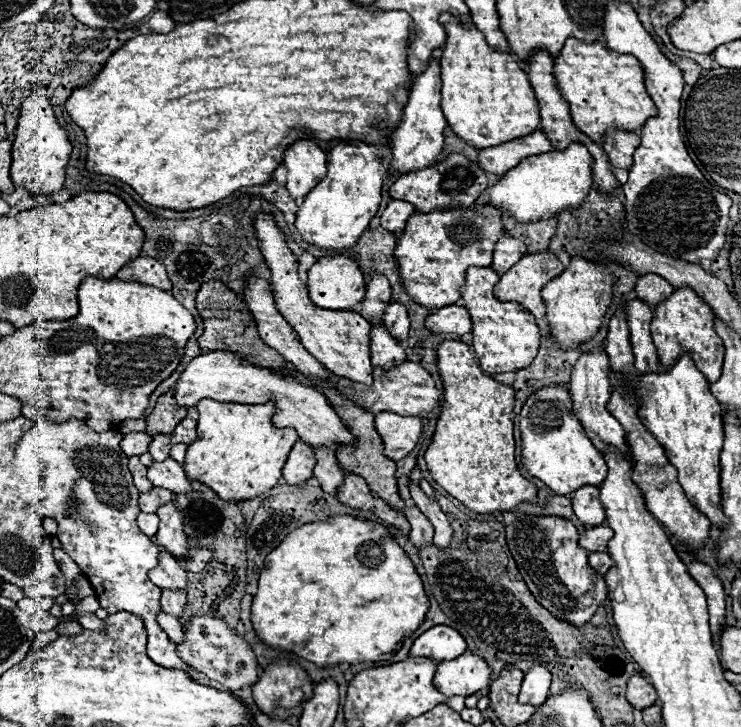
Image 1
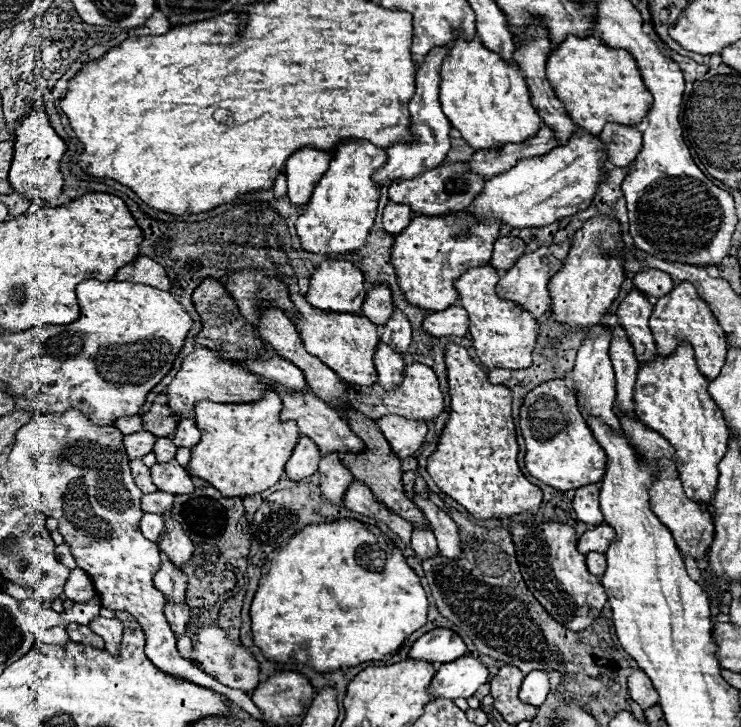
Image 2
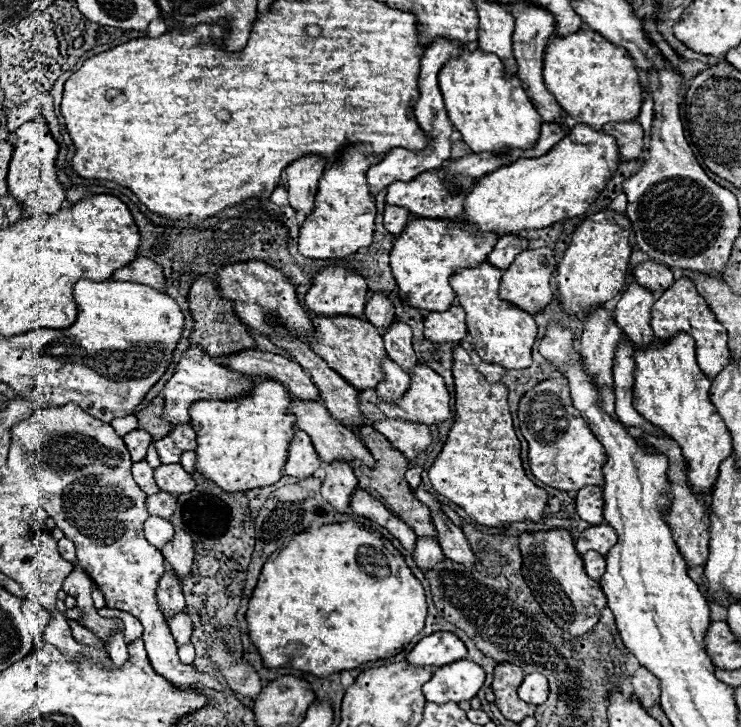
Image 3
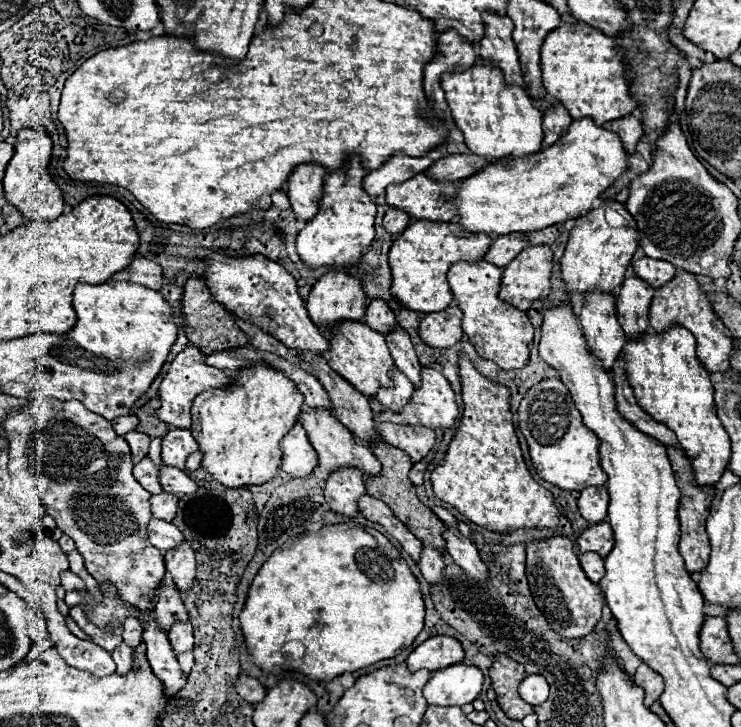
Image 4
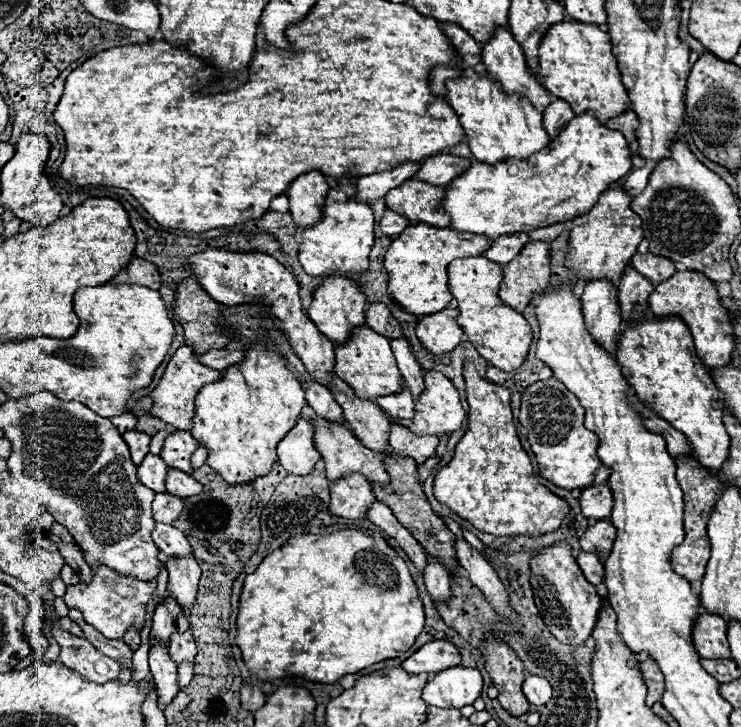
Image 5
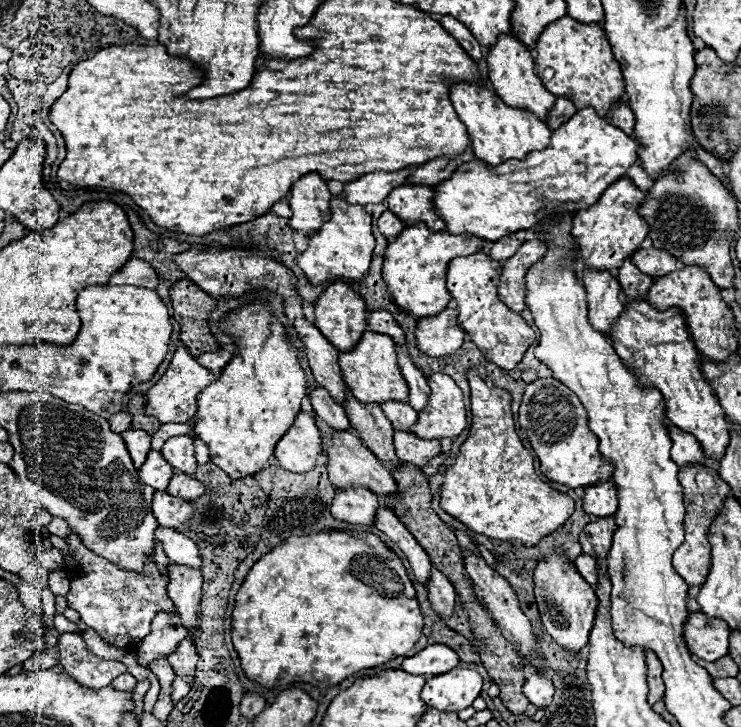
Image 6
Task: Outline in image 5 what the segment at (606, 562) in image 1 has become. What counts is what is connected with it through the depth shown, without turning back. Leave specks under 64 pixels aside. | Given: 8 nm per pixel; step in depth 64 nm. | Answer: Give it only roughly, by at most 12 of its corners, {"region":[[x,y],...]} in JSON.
{"region":[[594,554],[576,556],[580,570],[590,584],[602,582],[604,566]]}

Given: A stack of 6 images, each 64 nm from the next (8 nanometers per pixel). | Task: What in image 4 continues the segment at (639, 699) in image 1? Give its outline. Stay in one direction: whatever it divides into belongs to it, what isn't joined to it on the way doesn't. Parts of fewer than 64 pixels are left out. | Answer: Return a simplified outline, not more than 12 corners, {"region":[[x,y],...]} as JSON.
{"region":[[640,664],[634,680],[646,692],[644,706],[660,698],[664,684],[648,664]]}

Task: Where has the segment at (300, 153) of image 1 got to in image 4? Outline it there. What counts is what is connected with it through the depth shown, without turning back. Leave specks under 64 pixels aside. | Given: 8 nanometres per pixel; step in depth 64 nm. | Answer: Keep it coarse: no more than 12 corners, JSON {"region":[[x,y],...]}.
{"region":[[302,164],[288,178],[292,210],[304,222],[318,214],[326,170]]}

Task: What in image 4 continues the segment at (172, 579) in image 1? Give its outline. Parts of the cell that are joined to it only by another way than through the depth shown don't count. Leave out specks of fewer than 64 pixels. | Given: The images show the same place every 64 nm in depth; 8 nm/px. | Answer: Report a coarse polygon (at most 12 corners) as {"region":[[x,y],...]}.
{"region":[[164,584],[154,608],[160,630],[188,622],[182,596]]}

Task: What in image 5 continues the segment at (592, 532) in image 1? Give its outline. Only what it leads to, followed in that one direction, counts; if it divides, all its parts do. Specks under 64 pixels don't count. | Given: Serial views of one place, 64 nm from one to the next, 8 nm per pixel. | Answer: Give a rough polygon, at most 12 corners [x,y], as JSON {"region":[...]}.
{"region":[[598,520],[580,536],[584,552],[606,562],[616,528]]}

